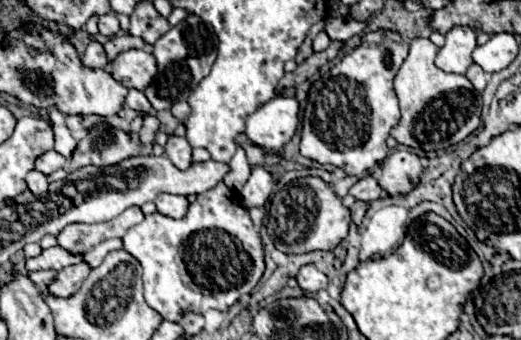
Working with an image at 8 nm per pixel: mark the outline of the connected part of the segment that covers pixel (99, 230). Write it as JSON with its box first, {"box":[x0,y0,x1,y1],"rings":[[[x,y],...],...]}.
{"box":[58,207,142,255],"rings":[[[128,207],[122,215],[106,223],[72,223],[58,233],[58,245],[74,255],[84,255],[98,243],[114,237],[124,237],[124,233],[142,221],[140,207]]]}

